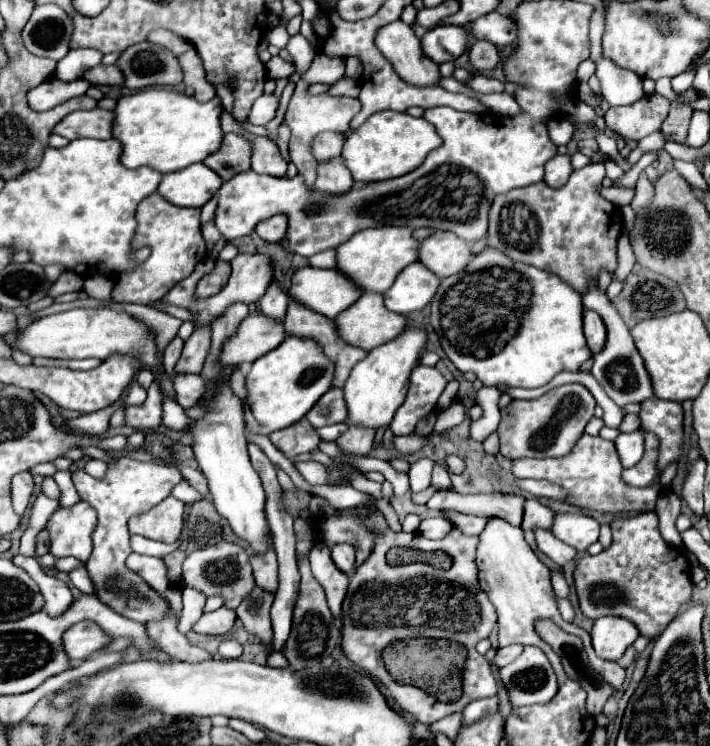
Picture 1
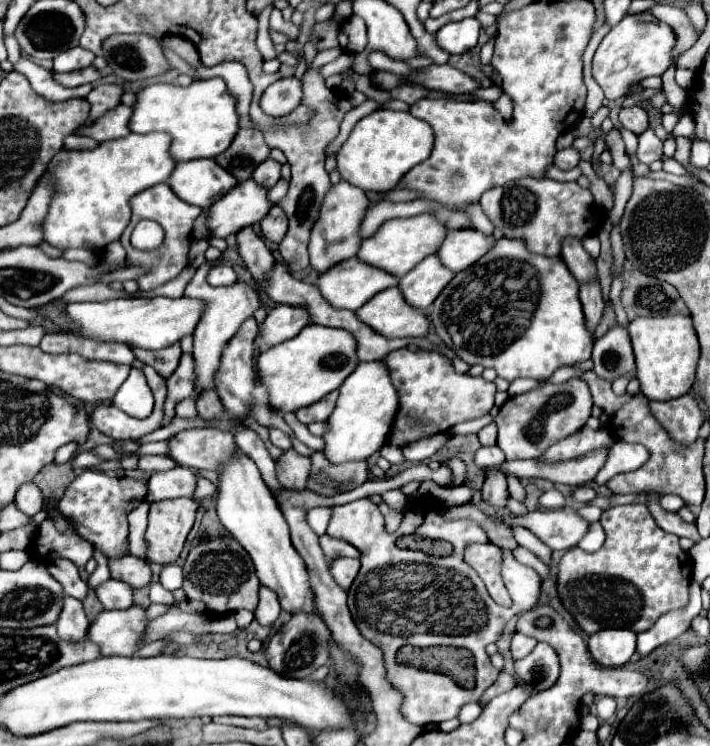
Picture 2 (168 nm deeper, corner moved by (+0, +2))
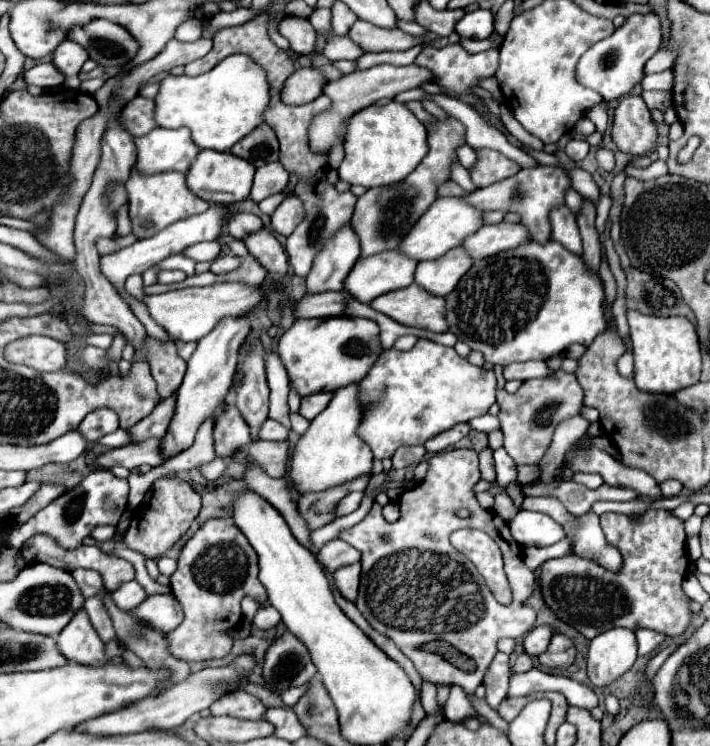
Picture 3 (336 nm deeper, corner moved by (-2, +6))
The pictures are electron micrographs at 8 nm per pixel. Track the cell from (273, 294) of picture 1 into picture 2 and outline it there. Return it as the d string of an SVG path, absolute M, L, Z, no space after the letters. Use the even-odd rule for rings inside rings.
M252 227L242 229L236 237L238 237L238 253L240 253L240 257L244 259L248 271L252 273L252 277L256 281L256 285L264 287L266 273L270 273L272 265L276 265L272 253L264 245L262 237L258 237L254 233Z

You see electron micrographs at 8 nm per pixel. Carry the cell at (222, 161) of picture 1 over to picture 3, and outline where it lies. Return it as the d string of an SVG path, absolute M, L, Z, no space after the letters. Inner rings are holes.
M262 123L242 141L238 141L232 149L234 155L250 161L254 167L262 167L266 163L278 161L278 139L270 125Z

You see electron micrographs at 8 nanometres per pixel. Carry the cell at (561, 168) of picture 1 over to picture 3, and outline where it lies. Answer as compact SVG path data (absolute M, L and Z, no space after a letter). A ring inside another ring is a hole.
M572 139L568 145L566 145L566 155L572 159L572 161L582 161L590 151L590 145L586 141L580 141L580 139Z

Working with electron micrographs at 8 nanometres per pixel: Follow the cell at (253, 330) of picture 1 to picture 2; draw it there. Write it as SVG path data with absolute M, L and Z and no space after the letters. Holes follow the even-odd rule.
M276 305L270 309L266 319L258 325L256 343L258 347L274 347L276 343L282 343L290 339L292 335L298 335L302 327L310 323L308 313L304 309L296 309L290 305Z

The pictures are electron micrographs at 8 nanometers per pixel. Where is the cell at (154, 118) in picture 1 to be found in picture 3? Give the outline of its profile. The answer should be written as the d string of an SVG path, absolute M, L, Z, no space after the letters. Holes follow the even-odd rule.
M230 55L214 69L196 77L168 75L154 101L160 127L188 127L200 149L230 151L234 143L262 123L262 113L270 103L270 85L266 71L258 67L258 63L246 55Z

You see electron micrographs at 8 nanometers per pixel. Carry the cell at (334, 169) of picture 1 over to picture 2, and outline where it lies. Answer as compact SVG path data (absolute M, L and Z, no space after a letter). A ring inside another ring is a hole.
M340 181L328 189L324 195L324 205L320 207L320 213L314 221L312 233L310 233L310 243L308 243L308 253L310 253L310 265L318 271L324 273L328 267L350 259L356 255L360 247L360 237L358 237L358 227L368 209L368 197L360 187L350 185L348 181Z

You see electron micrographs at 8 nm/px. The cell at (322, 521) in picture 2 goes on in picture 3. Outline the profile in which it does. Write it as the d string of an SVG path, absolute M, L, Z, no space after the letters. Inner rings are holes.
M350 493L350 495L346 495L346 497L338 503L338 509L336 509L338 517L356 511L358 505L360 505L360 501L362 501L362 497L364 497L364 493Z

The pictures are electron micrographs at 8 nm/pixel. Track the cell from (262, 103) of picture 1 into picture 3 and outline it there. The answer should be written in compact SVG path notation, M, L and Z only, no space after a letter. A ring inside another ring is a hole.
M296 69L284 83L282 101L288 105L302 105L314 101L322 93L322 85L326 85L326 77L320 69Z

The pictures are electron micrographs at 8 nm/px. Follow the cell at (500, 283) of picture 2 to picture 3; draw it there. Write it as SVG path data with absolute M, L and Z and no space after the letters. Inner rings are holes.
M550 239L546 245L528 243L476 261L474 267L460 279L456 289L446 295L446 321L448 329L460 341L468 343L470 349L482 351L488 363L506 367L514 361L546 361L552 355L564 353L572 343L590 345L594 337L606 329L602 303L604 285L600 275L590 273L580 255L570 253L560 243Z

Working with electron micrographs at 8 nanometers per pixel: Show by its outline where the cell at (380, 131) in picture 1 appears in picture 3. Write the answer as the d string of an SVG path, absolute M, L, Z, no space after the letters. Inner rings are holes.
M390 101L388 105L372 105L358 111L348 121L348 135L344 143L344 159L338 167L342 181L362 185L366 189L402 181L428 153L426 127L404 105Z

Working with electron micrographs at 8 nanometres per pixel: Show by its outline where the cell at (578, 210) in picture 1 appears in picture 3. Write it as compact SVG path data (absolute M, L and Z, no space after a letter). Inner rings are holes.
M532 167L522 169L512 177L506 177L502 181L496 181L490 187L476 189L468 197L464 197L468 203L472 203L478 209L484 211L514 211L522 215L522 223L530 229L532 239L538 243L546 243L550 239L550 209L564 205L564 191L570 187L570 179L566 173L558 167Z

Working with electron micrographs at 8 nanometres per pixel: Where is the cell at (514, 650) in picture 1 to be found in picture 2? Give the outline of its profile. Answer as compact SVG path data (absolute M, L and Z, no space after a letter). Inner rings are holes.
M516 633L516 635L512 637L512 645L510 645L512 659L522 659L522 657L526 657L526 655L532 651L532 647L536 647L536 643L538 643L536 639Z

